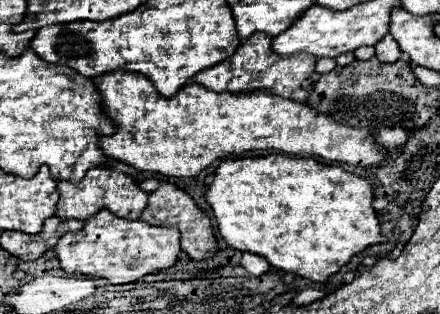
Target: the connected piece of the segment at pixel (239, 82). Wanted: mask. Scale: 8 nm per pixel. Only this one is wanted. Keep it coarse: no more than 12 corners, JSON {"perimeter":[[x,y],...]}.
{"perimeter":[[256,32],[192,80],[214,92],[290,98],[314,72],[304,52],[278,58]]}

